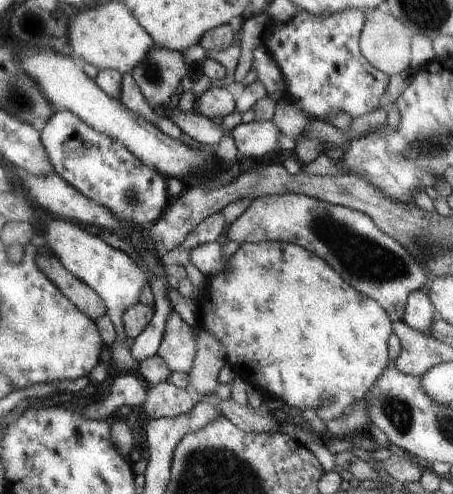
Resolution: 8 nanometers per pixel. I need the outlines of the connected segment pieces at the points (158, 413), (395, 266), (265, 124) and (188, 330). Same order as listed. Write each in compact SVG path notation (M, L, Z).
M165 382L149 386L143 402L143 412L151 419L187 414L196 403L188 388L176 387Z
M287 192L255 197L249 206L229 224L226 236L229 240L238 243L257 244L263 241L279 241L304 248L307 252L311 252L327 262L349 286L353 287L353 290L378 302L391 322L403 320L407 295L413 290L421 290L433 279L433 276L425 272L423 266L417 264L416 259L407 254L407 250L403 250L403 246L399 242L395 242L390 236L383 234L366 214L302 194Z
M269 120L240 123L229 131L237 152L244 156L264 156L277 148L279 130Z
M171 310L165 318L164 331L157 355L163 358L167 368L177 372L189 372L195 356L195 327L190 327L179 314Z

